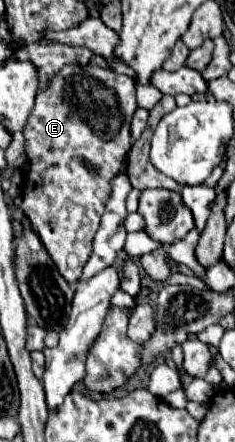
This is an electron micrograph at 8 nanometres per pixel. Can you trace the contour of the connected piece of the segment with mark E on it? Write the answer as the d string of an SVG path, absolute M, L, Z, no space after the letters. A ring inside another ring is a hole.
M65 65L49 87L39 91L35 107L31 109L23 135L27 157L27 181L23 189L21 209L31 219L33 231L43 241L47 253L57 265L59 273L75 283L89 257L93 235L99 229L105 203L111 197L111 181L127 169L127 155L131 149L131 117L135 113L135 81L127 75L117 75L99 65Z

